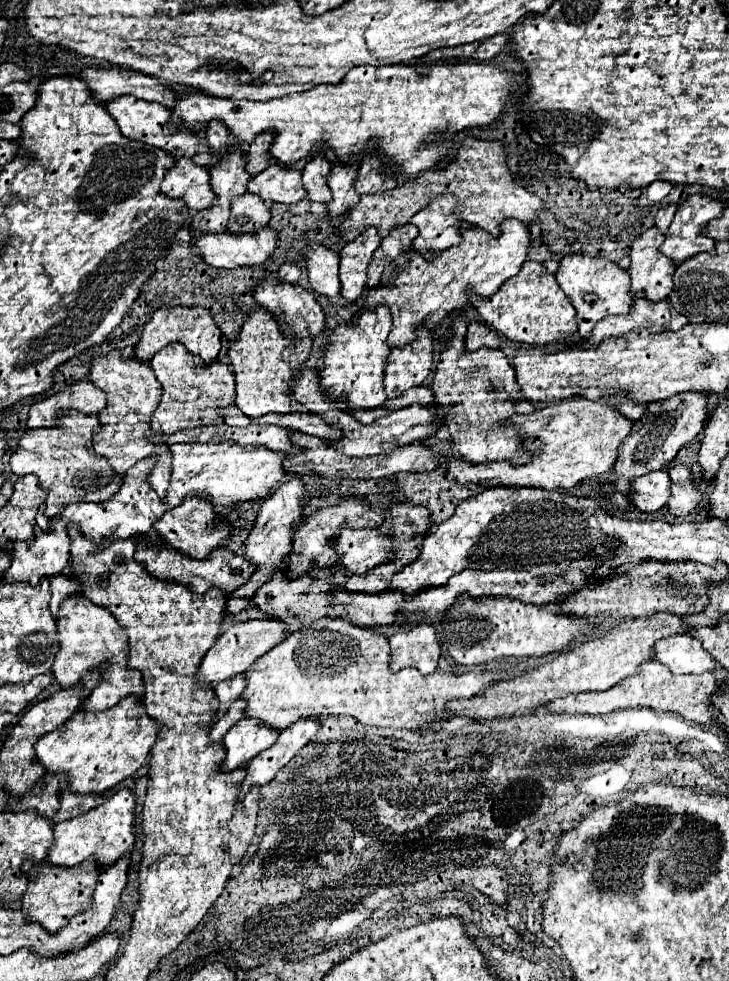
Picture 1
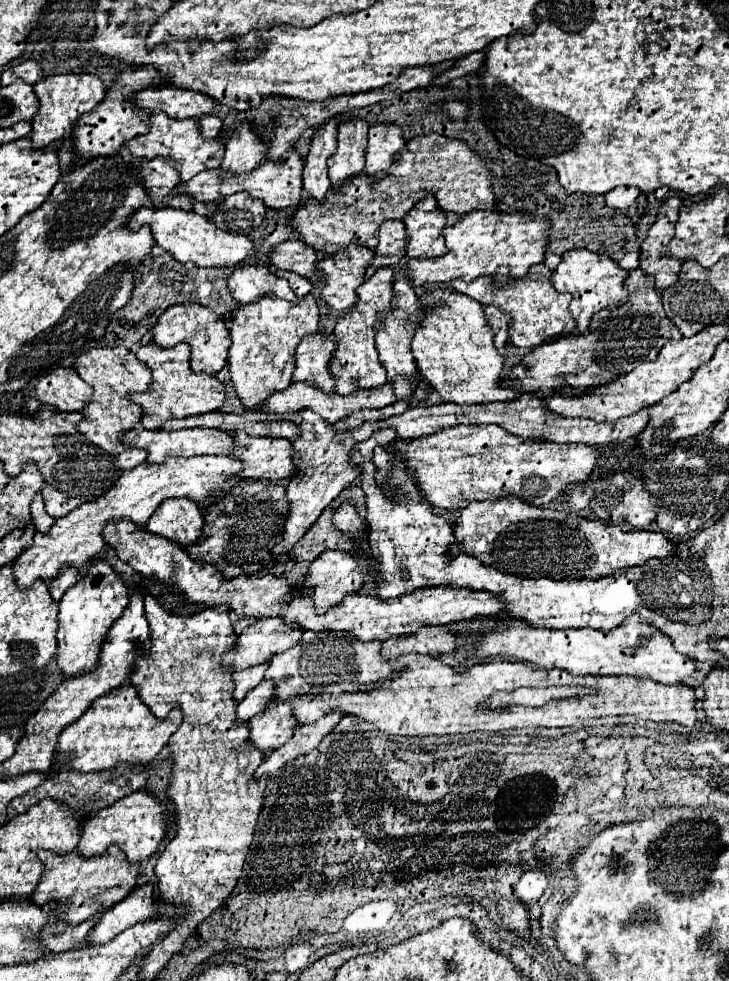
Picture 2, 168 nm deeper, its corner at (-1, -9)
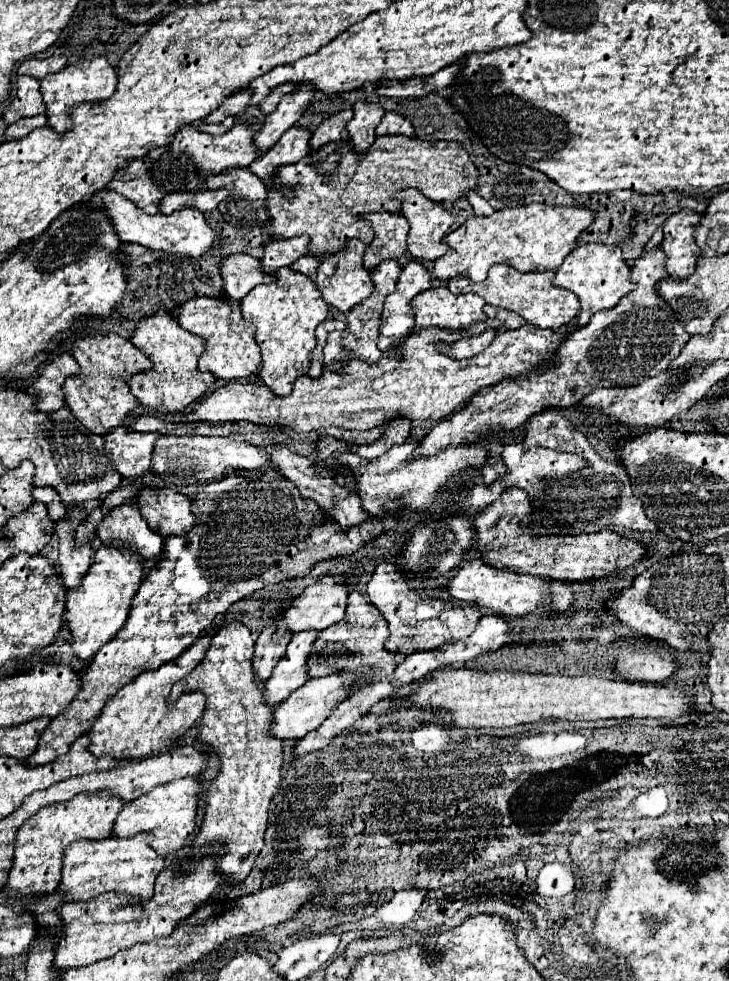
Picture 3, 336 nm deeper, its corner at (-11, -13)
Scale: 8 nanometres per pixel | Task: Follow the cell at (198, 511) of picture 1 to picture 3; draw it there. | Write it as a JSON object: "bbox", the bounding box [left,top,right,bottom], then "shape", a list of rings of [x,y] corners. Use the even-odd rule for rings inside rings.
{"bbox":[138,488,196,538],"shape":[[[172,488],[164,490],[144,490],[138,502],[140,514],[148,526],[162,538],[182,536],[192,530],[196,518],[192,514],[192,500]]]}

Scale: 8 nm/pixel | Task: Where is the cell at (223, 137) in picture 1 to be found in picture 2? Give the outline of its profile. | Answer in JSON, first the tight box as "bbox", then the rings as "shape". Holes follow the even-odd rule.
{"bbox":[198,116,222,138],"shape":[[[202,116],[198,118],[200,120],[200,126],[202,126],[202,134],[208,136],[208,138],[214,138],[222,132],[222,120],[218,116]]]}

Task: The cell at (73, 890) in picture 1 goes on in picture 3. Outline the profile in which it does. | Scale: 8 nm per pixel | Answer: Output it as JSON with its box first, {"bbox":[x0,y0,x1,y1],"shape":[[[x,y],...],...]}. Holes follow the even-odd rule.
{"bbox":[58,834,164,902],"shape":[[[136,834],[134,838],[104,838],[98,842],[92,840],[76,840],[64,850],[64,866],[62,866],[62,880],[58,886],[58,892],[62,892],[64,902],[72,900],[90,900],[96,898],[104,892],[116,892],[130,896],[132,900],[148,900],[154,894],[154,880],[164,868],[164,858],[158,856],[152,846],[152,836],[150,834]]]}

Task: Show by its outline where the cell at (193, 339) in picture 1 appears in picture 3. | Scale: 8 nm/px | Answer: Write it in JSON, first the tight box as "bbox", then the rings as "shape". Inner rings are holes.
{"bbox":[176,296,260,380],"shape":[[[206,296],[192,298],[178,308],[176,320],[184,330],[204,338],[206,350],[202,354],[202,364],[200,364],[202,372],[210,372],[222,380],[240,380],[258,372],[260,348],[254,340],[252,324],[244,322],[238,306],[234,308],[228,300],[218,300],[218,298],[206,298]]]}

